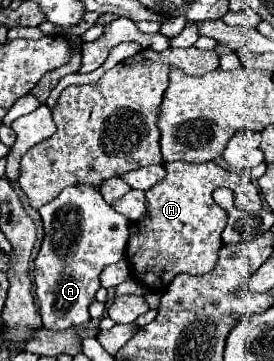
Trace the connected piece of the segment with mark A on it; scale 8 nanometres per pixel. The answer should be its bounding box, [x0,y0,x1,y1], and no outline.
[35,185,129,331]

